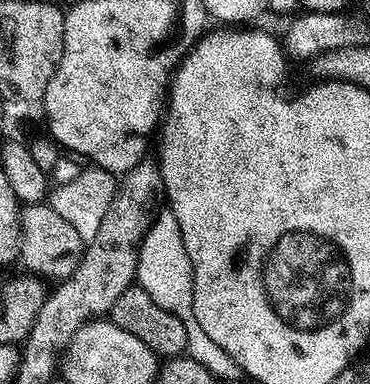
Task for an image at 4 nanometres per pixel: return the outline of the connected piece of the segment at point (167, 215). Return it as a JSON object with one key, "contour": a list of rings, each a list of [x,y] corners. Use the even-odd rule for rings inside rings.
{"contour":[[[162,208],[162,211],[158,214],[158,219],[153,222],[154,219],[149,223],[145,233],[143,233],[138,247],[137,285],[142,286],[144,292],[148,292],[148,296],[152,296],[152,300],[156,300],[156,304],[160,304],[160,308],[172,312],[172,316],[176,316],[182,321],[184,324],[184,332],[188,332],[191,343],[205,343],[206,333],[204,332],[204,328],[200,328],[200,324],[196,324],[196,316],[192,308],[194,273],[192,272],[192,264],[188,260],[188,252],[184,248],[184,236],[180,232],[180,224],[176,224],[176,216],[169,208]]]}

